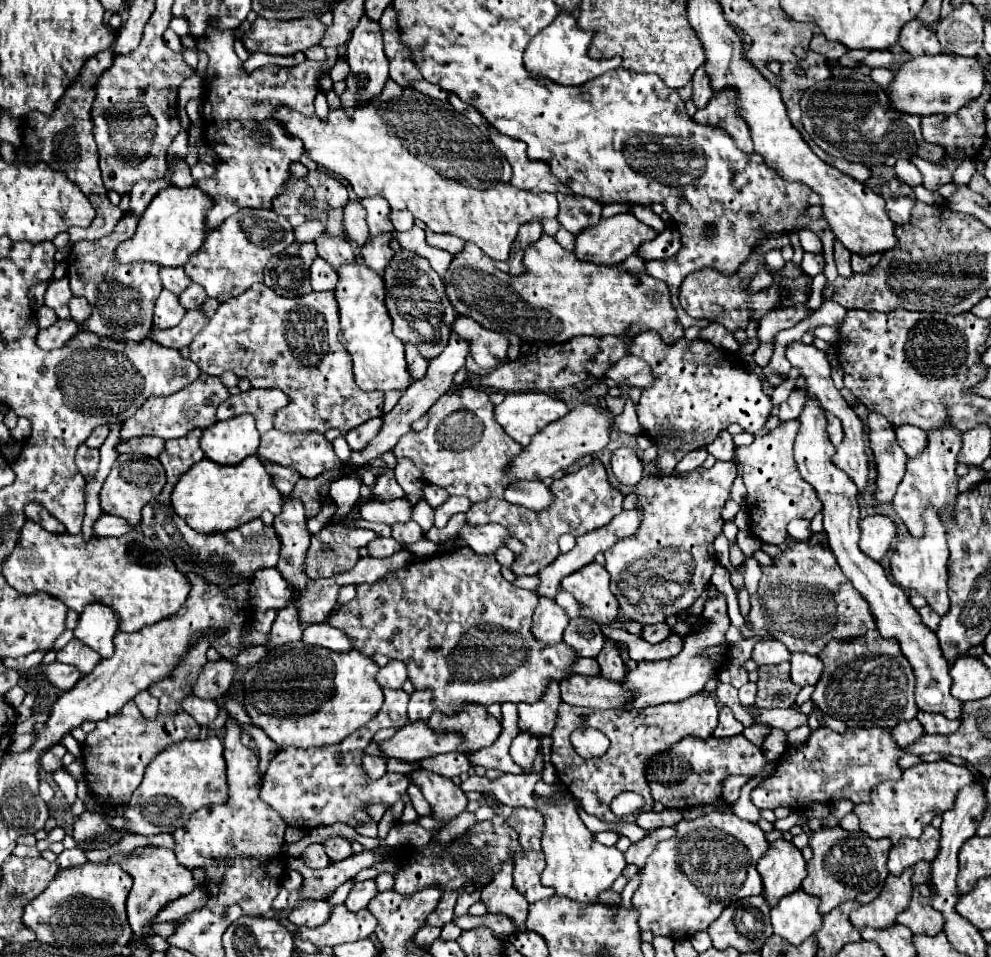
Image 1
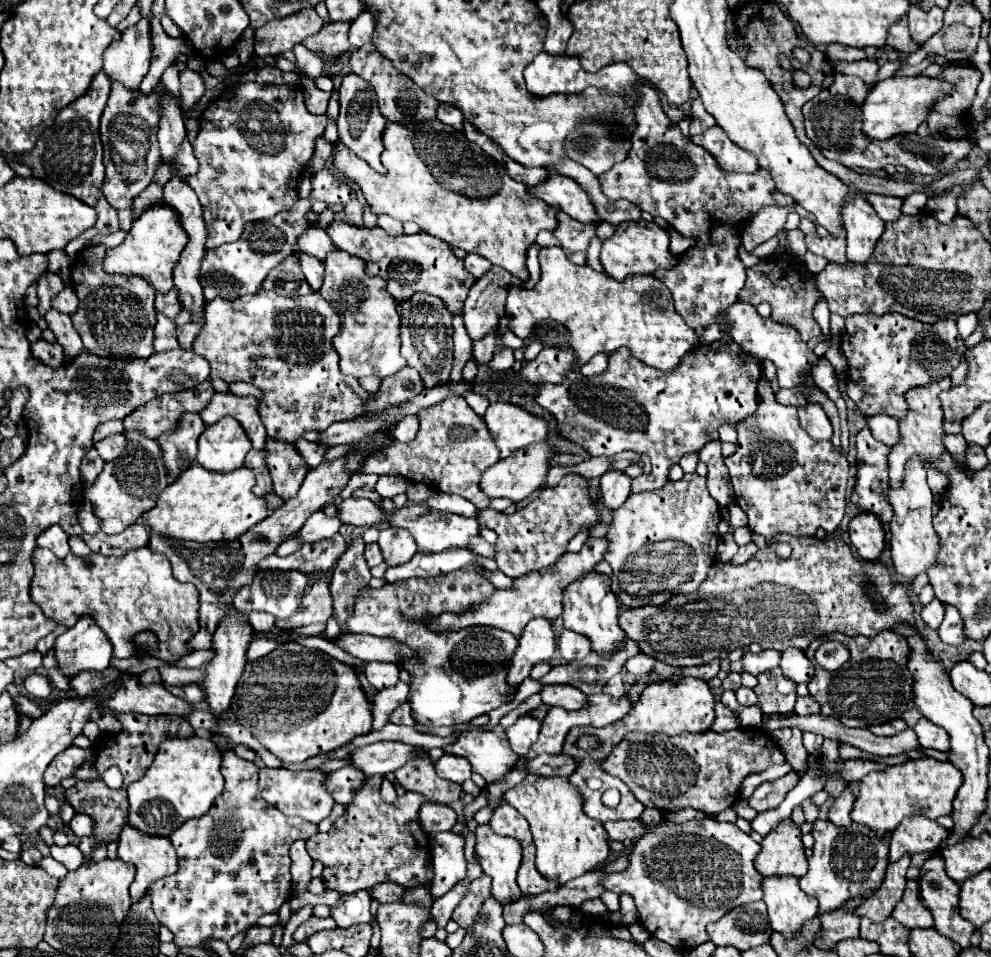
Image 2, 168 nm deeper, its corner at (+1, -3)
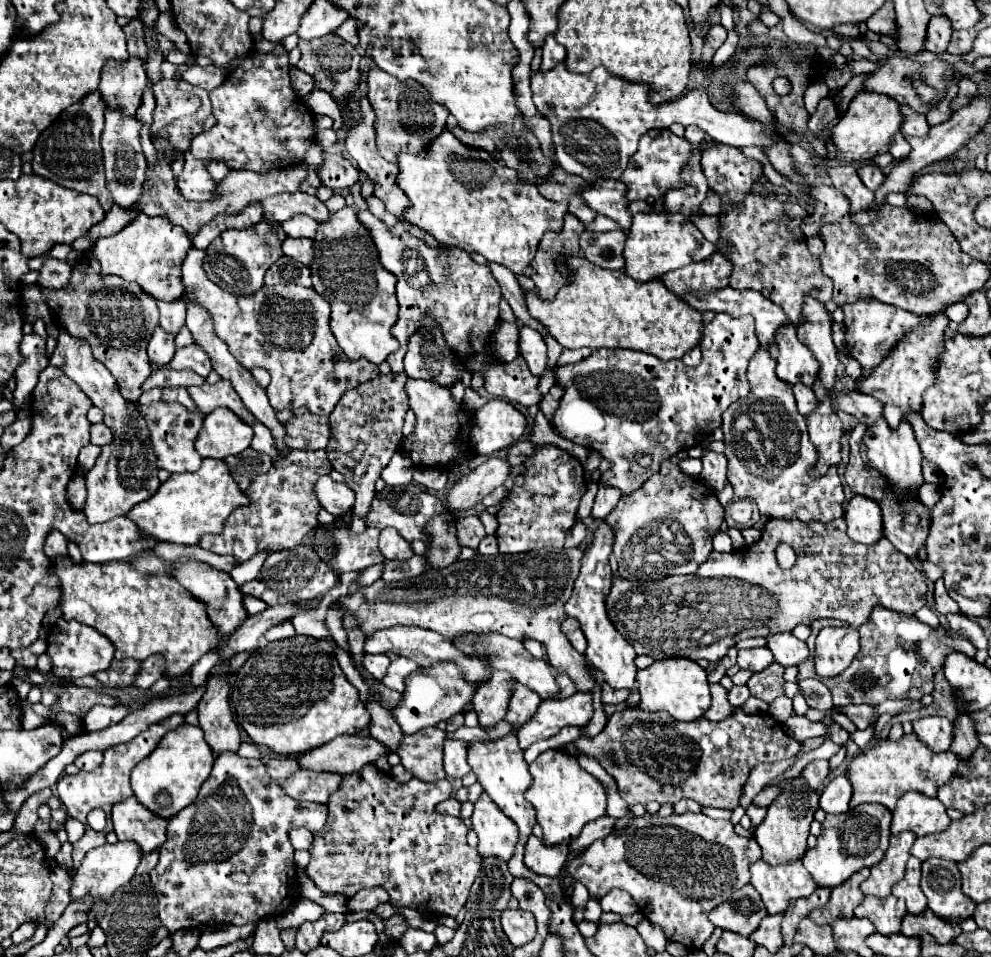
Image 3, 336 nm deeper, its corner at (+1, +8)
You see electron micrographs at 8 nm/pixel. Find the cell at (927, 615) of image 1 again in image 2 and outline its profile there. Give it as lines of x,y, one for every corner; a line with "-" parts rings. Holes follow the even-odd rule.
934,598
930,604
924,606
924,610
922,610
922,620
924,620
930,628
938,630
938,626
942,624
942,618
944,618
944,604
942,604
940,600

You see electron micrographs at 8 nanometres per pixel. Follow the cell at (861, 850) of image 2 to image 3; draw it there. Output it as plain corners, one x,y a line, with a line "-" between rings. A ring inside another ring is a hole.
860,805
856,811
850,809
848,813
826,815
822,821
822,833
818,835
818,845
802,859
814,883
818,887
834,889
860,869
880,863
888,849
890,821
892,813
888,813
882,805

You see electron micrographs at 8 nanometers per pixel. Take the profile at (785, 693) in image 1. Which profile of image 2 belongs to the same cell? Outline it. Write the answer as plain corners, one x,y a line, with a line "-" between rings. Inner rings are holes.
772,668
770,672
760,674
754,692
758,696
758,706
766,716
794,710
796,684
788,680
780,668

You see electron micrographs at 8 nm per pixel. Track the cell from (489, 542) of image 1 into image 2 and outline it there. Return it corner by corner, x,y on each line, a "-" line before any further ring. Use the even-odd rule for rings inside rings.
406,502
402,508
396,508
388,516
386,524
408,530
418,544
418,552
444,552
448,548
466,548
468,538
480,534
474,518
464,518
450,512
436,512
430,510
426,504
414,504
414,502

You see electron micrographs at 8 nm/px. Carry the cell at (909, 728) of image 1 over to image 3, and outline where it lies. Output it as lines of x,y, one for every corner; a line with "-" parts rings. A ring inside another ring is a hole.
848,705
848,707
840,707
840,711
848,715
858,729
868,729
876,713
876,709
870,705

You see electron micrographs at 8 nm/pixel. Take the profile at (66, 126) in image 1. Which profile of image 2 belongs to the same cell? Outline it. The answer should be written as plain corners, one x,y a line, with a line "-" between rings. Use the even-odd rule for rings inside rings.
98,72
92,80
88,94
62,108
54,120
54,128
42,132
34,150
18,156
22,164
32,168
34,178
46,180
46,184
50,184
52,188
82,200
84,204
92,206
98,212
98,222
88,232
84,232
82,236
78,236
68,244
66,254
70,258
74,258
88,244
92,236
112,234
118,230
118,212
106,202
102,194
104,164
102,164
102,142
100,142
100,116
104,112
108,96
110,96
110,80
104,72

